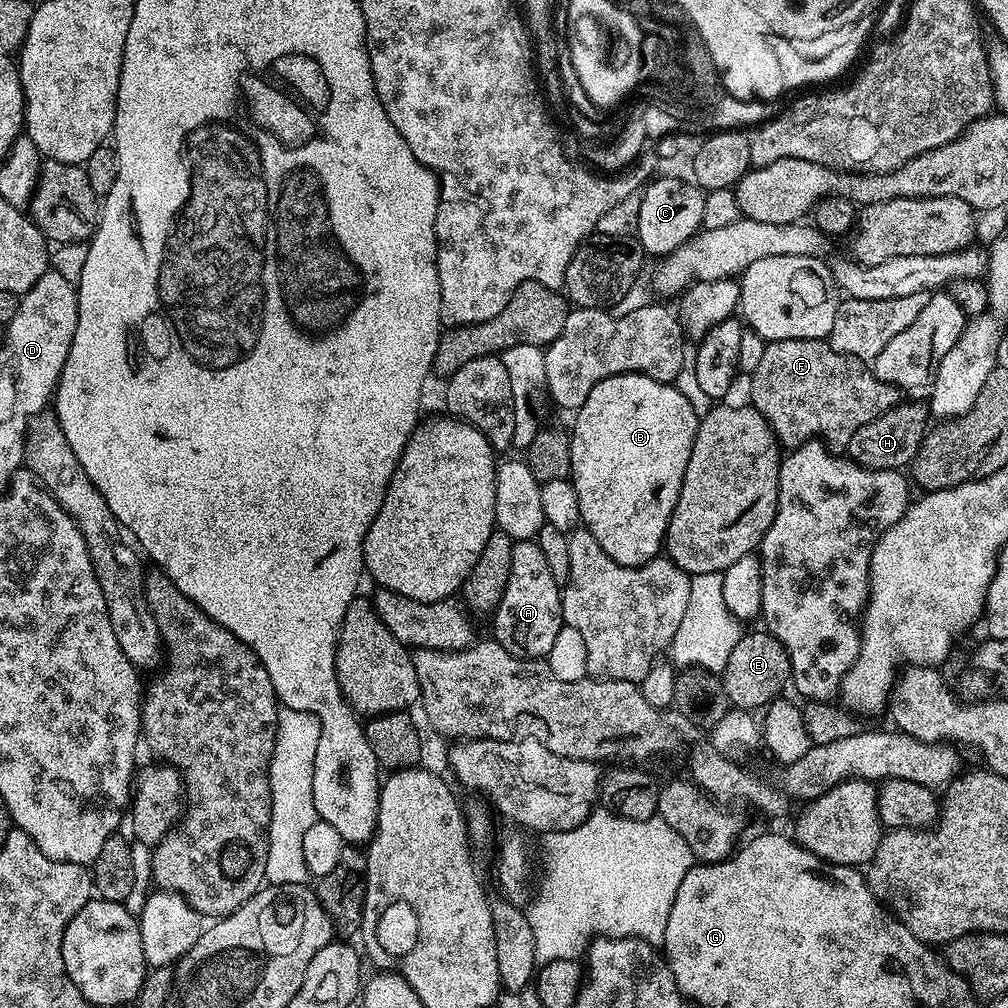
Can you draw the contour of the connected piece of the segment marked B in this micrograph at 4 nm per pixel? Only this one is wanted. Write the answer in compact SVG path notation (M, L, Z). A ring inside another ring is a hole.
M627 372L598 382L584 405L575 409L574 416L576 421L570 427L570 479L578 494L583 527L588 528L590 534L598 538L598 546L622 566L637 568L639 564L657 559L666 544L668 523L682 490L682 478L700 425L696 407L675 383L663 384L646 374Z

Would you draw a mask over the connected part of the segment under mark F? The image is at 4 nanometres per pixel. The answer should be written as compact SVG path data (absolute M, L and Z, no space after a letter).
M786 340L765 343L762 359L750 374L750 380L752 385L749 386L748 392L752 395L751 407L757 408L763 414L768 425L772 427L772 433L788 450L805 444L807 440L820 434L816 432L824 432L823 439L829 445L847 445L852 432L858 430L858 426L866 426L866 422L874 422L874 418L886 414L886 410L895 407L902 400L901 389L878 379L867 363L838 354L824 340Z

